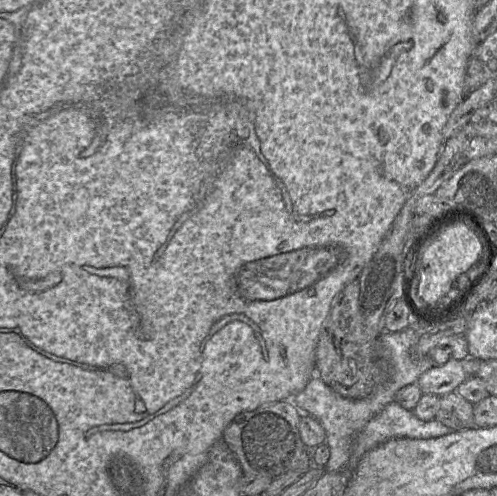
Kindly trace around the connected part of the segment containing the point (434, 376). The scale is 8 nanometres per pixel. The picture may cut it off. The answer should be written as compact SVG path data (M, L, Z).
M469 357L460 361L451 360L444 365L434 365L418 378L416 384L423 395L443 396L455 392L461 383L475 376L480 361Z

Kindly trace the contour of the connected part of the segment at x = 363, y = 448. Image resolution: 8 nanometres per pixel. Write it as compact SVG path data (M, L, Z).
M392 402L375 415L357 434L354 439L351 456L345 468L345 473L350 478L352 472L356 468L360 459L370 450L378 445L394 438L410 438L410 439L430 439L445 436L452 433L454 430L443 425L437 420L422 421L418 419L410 410L402 408L398 403Z

